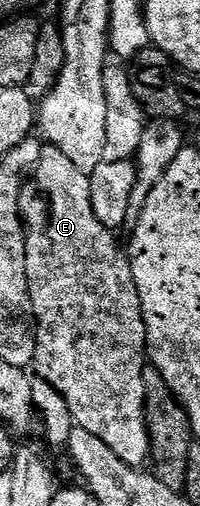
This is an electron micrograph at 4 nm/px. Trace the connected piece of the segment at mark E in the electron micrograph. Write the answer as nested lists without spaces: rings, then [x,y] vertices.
[[[50,144],[44,145],[39,163],[36,164],[29,181],[23,187],[23,197],[21,199],[21,217],[23,229],[27,239],[27,255],[25,264],[27,265],[27,283],[29,284],[29,296],[31,297],[31,311],[35,314],[35,360],[33,363],[34,373],[45,379],[53,388],[57,388],[69,404],[71,421],[74,425],[85,428],[85,432],[93,432],[93,436],[98,436],[100,440],[105,440],[121,460],[130,466],[142,467],[143,461],[152,457],[151,433],[147,430],[147,401],[145,400],[145,368],[149,364],[147,356],[147,329],[145,328],[145,316],[141,308],[141,296],[137,292],[137,284],[133,280],[133,268],[128,251],[118,242],[116,231],[105,228],[101,220],[97,220],[97,212],[93,210],[93,200],[91,199],[91,180],[65,152],[61,152],[57,147]]]

